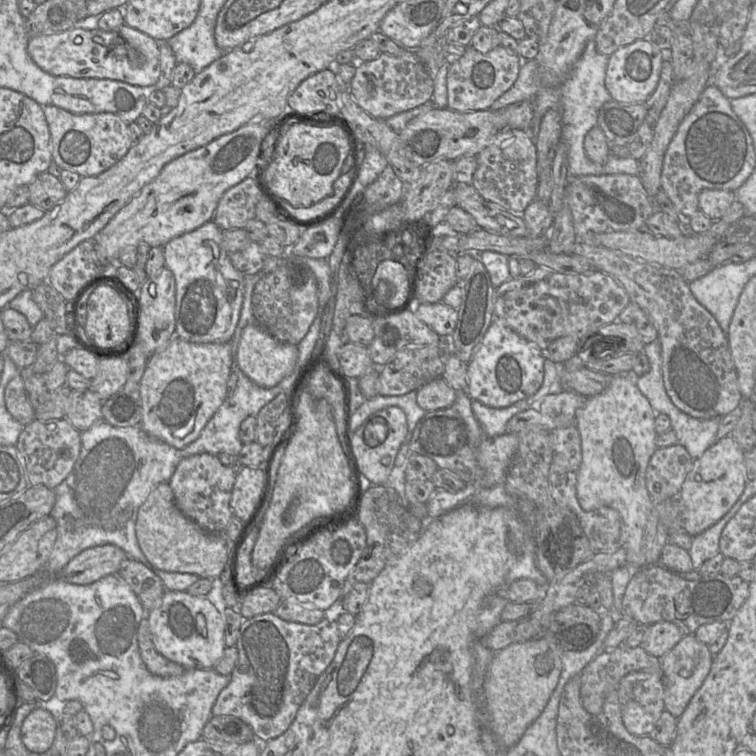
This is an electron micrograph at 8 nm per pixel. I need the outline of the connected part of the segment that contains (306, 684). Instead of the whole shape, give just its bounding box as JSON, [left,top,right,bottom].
[212,613,341,743]

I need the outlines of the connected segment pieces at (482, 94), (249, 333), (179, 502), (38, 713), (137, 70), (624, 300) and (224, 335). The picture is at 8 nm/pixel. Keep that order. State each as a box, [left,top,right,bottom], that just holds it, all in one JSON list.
[[447,45,522,112],[236,324,297,386],[170,453,236,534],[20,708,56,753],[27,24,161,88],[494,257,631,350],[163,220,246,343]]

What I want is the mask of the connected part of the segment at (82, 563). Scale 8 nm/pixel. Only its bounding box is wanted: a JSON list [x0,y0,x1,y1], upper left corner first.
[55,544,127,584]

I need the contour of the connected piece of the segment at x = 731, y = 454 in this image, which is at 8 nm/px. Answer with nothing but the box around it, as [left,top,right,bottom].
[678,435,746,536]

